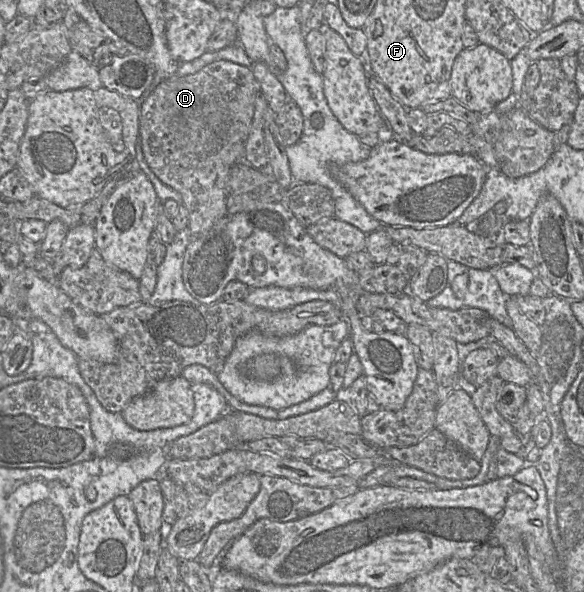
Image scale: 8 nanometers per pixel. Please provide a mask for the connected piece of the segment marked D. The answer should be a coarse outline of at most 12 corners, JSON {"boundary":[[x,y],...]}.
{"boundary":[[226,60],[139,101],[191,240],[227,215],[260,85]]}

